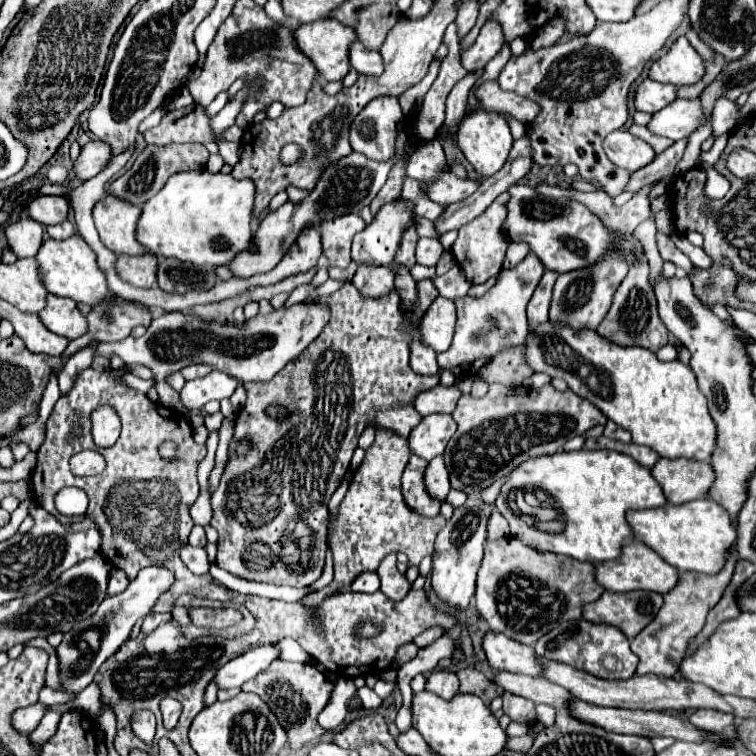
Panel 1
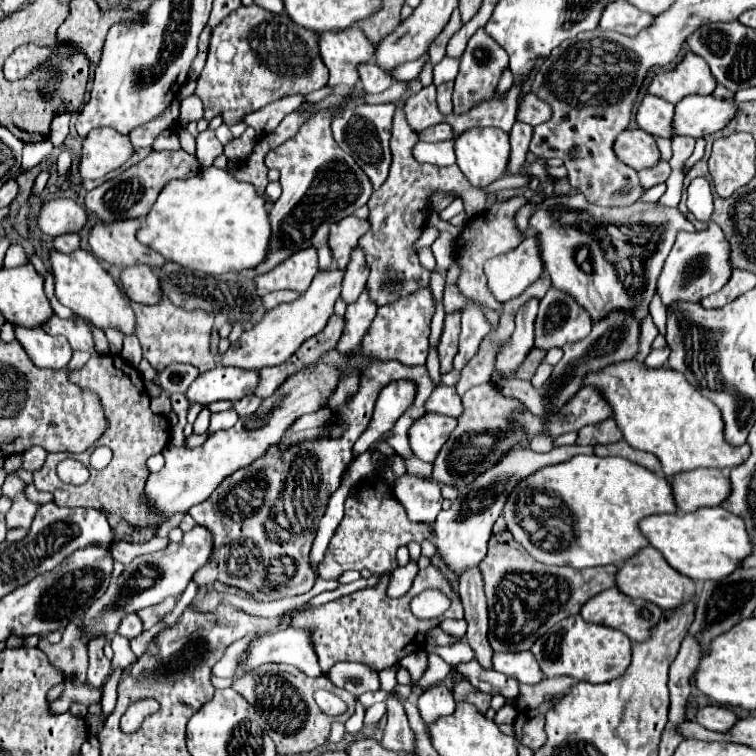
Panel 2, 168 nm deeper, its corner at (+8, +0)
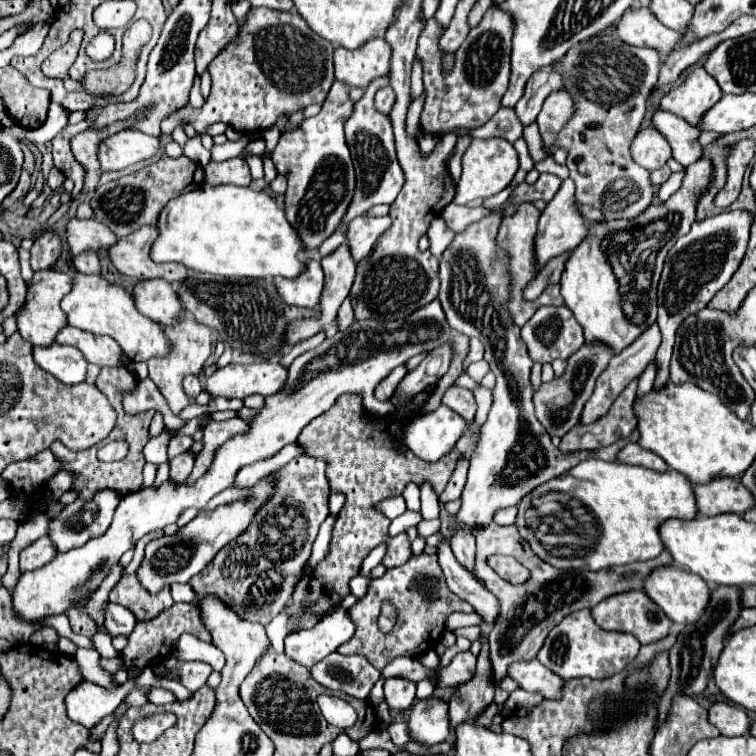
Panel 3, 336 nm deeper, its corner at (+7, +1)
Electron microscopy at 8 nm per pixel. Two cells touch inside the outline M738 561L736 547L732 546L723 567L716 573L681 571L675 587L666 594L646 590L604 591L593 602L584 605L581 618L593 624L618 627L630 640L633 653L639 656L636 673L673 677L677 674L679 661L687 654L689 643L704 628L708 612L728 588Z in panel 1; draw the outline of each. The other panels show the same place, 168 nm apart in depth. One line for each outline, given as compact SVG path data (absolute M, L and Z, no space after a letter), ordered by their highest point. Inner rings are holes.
M736 547L727 552L723 567L714 574L679 572L675 587L663 594L663 605L651 621L633 640L631 650L639 656L636 673L673 677L677 674L679 661L687 654L691 640L702 631L710 609L718 603L732 580L739 561Z
M646 590L604 591L593 602L584 605L581 618L593 624L618 627L633 640L656 617L663 605L663 594Z

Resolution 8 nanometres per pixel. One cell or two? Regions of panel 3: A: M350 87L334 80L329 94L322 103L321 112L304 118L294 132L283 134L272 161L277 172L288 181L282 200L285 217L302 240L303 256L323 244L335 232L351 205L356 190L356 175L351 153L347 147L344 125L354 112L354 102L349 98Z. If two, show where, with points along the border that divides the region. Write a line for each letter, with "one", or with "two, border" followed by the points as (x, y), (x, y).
A: one

